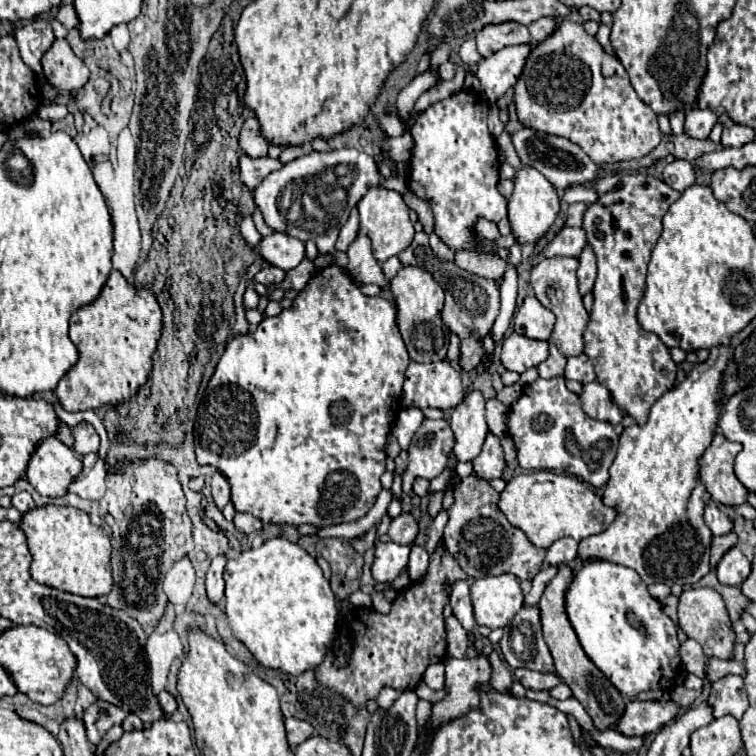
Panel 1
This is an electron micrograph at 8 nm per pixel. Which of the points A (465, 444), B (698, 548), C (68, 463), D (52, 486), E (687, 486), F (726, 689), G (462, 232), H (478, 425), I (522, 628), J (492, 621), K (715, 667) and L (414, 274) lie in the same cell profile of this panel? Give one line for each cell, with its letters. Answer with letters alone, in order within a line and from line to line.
A H
B E
C D
F
G
I
J
K
L

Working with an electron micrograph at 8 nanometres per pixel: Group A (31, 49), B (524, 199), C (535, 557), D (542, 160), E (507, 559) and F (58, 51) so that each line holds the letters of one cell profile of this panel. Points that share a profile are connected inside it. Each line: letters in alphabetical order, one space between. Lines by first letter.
A
B
C E
D
F

